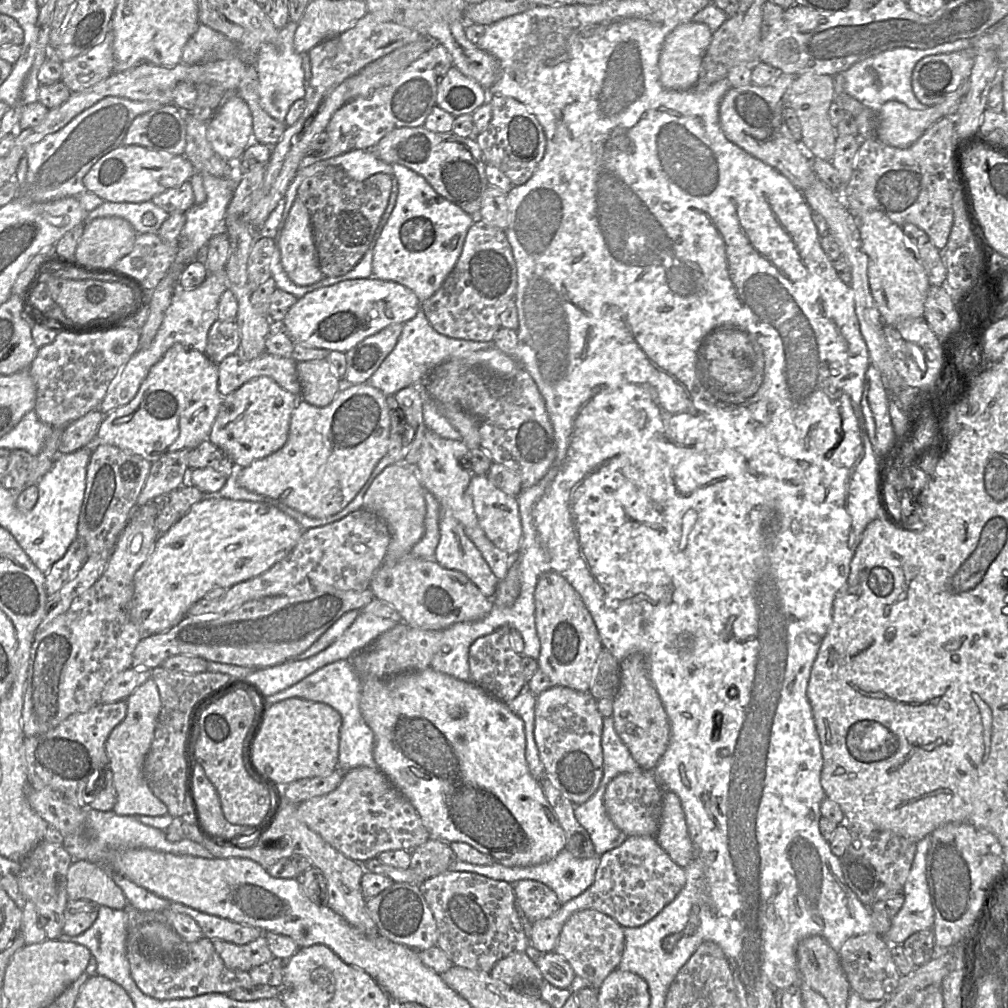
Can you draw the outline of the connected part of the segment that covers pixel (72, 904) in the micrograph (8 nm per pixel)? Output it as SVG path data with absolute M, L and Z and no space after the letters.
M88 900L68 901L64 911L63 933L78 936L96 920L100 905Z

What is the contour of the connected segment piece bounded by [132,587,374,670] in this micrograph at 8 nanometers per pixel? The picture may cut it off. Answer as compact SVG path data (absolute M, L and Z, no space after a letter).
M369 587L362 591L314 588L311 593L293 597L282 595L251 600L223 616L187 616L165 632L145 635L133 652L132 667L152 670L167 658L181 654L249 668L272 667L295 659L344 613L361 610L373 599Z

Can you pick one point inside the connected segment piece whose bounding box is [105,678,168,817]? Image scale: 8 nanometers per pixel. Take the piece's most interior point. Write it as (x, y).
(129, 742)

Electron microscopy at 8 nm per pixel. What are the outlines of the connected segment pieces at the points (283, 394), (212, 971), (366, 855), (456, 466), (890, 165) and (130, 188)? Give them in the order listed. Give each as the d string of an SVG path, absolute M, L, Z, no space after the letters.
M270 377L254 378L223 397L208 441L223 451L236 467L247 467L284 446L298 401L297 396L283 389Z
M129 904L123 910L127 916L126 957L130 974L137 987L150 997L171 1000L193 998L207 993L227 994L237 988L250 988L256 985L282 987L286 962L284 960L274 957L249 971L231 970L225 966L212 941L206 937L195 942L182 941L172 951L164 951L162 947L143 940L139 927L150 921L166 923L165 917L149 911L139 911Z
M357 767L345 772L334 791L298 804L296 815L333 848L358 863L389 850L411 852L430 838L414 806L378 768Z
M426 429L421 447L420 458L416 464L416 473L426 491L434 495L443 510L449 511L460 522L468 537L473 541L483 558L500 581L506 576L512 556L497 548L481 529L473 507L470 494L472 473L469 461L470 449L462 440L442 438Z
M945 116L929 127L925 133L906 149L886 145L877 138L860 140L854 169L850 180L837 192L852 214L881 211L894 223L903 226L911 223L925 231L938 250L944 248L952 229L954 213L952 199L957 189L952 168L955 116Z
M121 145L101 157L83 178L86 191L92 192L105 202L113 203L141 203L151 201L153 197L181 186L189 181L195 173L192 163L184 155L174 155L148 149L139 145Z

